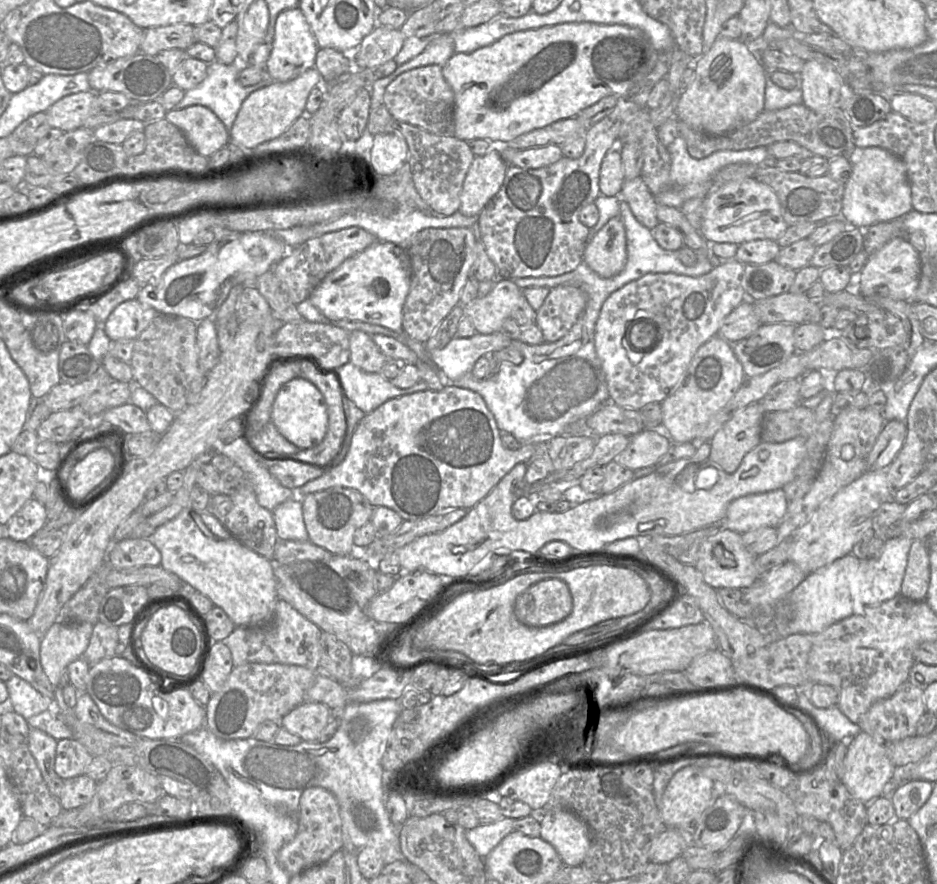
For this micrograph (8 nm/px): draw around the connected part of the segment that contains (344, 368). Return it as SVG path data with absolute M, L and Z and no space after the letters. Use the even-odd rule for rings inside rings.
M350 361L336 368L344 395L365 414L378 408L386 401L415 392L429 389L427 383L420 380L410 388L398 388L381 373L368 373Z

